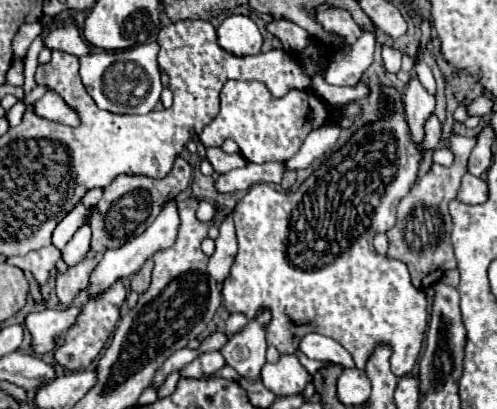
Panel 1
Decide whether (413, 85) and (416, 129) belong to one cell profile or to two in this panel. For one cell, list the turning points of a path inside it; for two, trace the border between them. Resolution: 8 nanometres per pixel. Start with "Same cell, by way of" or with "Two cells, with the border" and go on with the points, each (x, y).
Same cell, by way of (412, 120)

